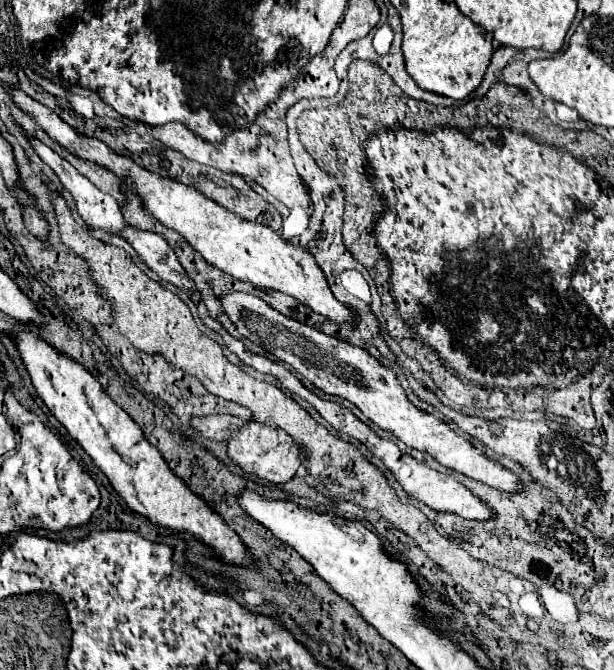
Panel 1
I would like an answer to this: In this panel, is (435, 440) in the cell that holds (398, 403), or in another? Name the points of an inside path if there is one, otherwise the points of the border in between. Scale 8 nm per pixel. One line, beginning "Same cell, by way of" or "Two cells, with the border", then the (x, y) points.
Same cell, by way of (416, 426)

